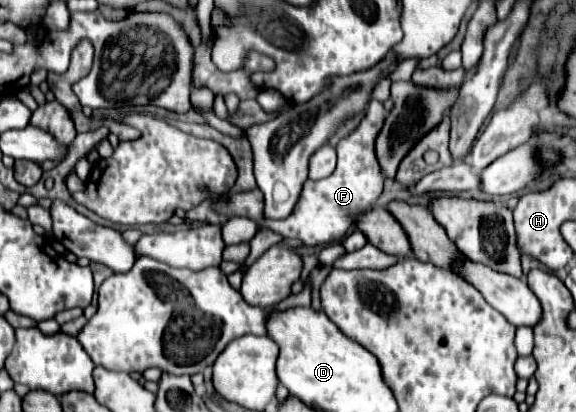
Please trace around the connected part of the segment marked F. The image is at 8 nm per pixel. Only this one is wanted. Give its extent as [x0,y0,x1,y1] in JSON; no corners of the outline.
[266,100,384,246]

